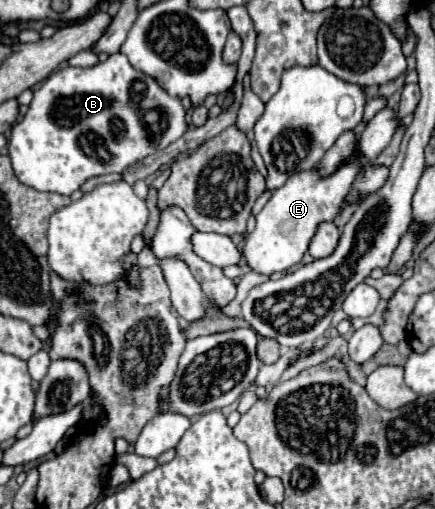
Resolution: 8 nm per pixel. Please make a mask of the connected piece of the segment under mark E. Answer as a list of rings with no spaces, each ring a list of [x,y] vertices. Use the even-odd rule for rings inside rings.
[[[352,154],[352,158],[348,158],[336,174],[328,174],[328,178],[320,178],[320,174],[316,174],[316,166],[312,170],[292,174],[282,188],[274,190],[262,212],[256,216],[254,232],[246,236],[242,254],[248,266],[258,274],[270,276],[300,264],[302,256],[308,252],[310,240],[316,234],[316,226],[320,226],[320,222],[334,222],[352,192],[356,176],[362,174],[366,166],[368,160],[362,154]]]

